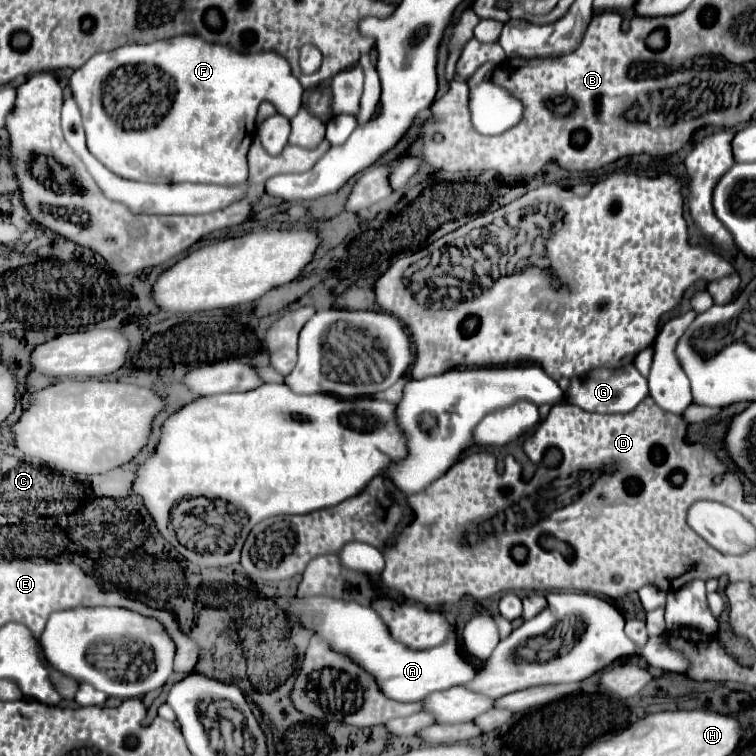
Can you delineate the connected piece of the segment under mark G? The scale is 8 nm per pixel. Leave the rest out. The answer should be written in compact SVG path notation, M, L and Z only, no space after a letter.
M625 365L619 369L593 369L585 377L573 377L569 389L565 391L565 401L577 405L591 413L631 413L641 399L647 397L647 379L635 369L635 365Z

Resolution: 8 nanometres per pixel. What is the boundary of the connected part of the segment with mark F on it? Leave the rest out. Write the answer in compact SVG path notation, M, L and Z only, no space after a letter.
M177 35L165 41L155 41L147 45L123 45L115 51L107 53L97 53L93 55L83 67L79 67L69 81L69 87L73 91L73 97L83 113L83 127L87 135L87 147L89 151L115 175L127 177L133 181L147 181L147 183L179 183L179 181L195 181L195 183L217 183L217 185L237 185L239 181L249 177L249 167L247 167L247 151L255 135L255 117L259 111L259 105L263 101L269 101L277 107L277 111L291 119L297 115L297 111L303 107L303 87L293 77L289 61L275 53L275 51L261 51L261 53L241 53L235 51L229 45L217 45L217 43L207 43L199 39L197 35Z

